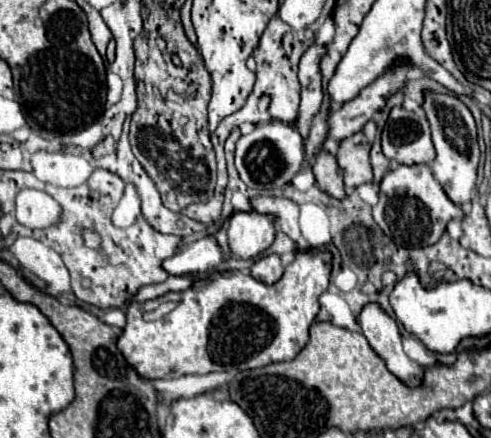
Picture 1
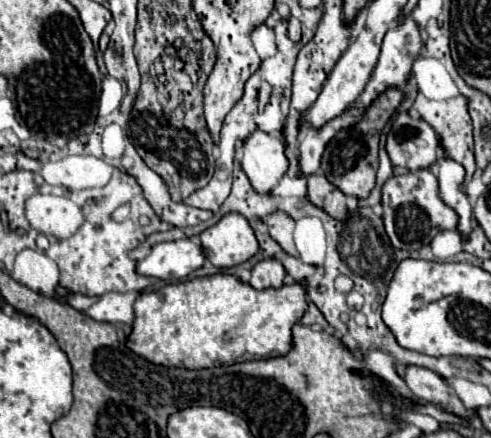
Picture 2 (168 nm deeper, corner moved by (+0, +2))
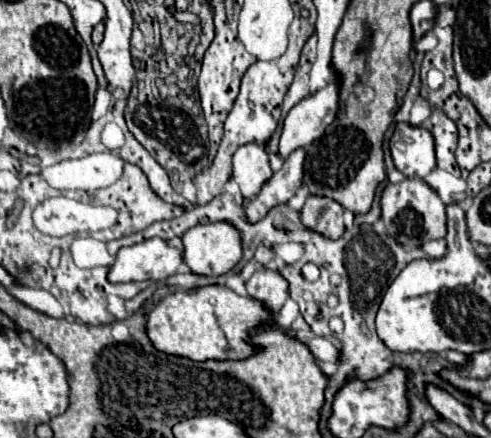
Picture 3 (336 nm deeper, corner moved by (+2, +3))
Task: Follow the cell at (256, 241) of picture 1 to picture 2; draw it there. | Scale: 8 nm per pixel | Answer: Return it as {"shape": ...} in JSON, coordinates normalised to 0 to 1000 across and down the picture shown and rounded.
{"shape":[[[464,486],[440,514],[411,527],[407,555],[415,587],[448,614],[489,605],[525,578],[517,527],[489,486]]]}

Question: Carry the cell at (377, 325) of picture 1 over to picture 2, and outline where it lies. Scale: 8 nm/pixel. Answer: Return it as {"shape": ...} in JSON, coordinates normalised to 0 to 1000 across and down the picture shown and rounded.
{"shape":[[[835,833],[823,847],[823,870],[827,870],[827,879],[835,884],[835,893],[839,893],[839,902],[847,911],[896,925],[904,938],[925,943],[925,947],[933,947],[941,957],[957,957],[965,947],[961,934],[949,934],[937,920],[925,888],[912,884],[904,874],[904,865],[896,856],[888,856],[884,847],[876,847],[876,842]]]}

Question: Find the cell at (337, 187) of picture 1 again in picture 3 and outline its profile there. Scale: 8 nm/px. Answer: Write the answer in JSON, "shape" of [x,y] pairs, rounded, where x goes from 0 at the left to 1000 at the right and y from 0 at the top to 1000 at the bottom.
{"shape":[[[627,447],[615,475],[615,511],[652,530],[664,543],[692,543],[701,530],[697,470],[664,447]]]}

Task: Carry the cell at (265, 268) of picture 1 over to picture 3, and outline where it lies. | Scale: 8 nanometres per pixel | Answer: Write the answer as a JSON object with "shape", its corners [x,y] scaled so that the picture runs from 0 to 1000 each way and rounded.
{"shape":[[[530,612],[501,644],[501,662],[505,676],[538,689],[554,712],[566,712],[587,676],[587,644],[574,635],[570,621]]]}

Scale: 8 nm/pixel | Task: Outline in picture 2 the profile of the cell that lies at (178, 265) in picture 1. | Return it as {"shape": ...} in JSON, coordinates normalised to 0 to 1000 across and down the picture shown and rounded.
{"shape":[[[363,546],[322,555],[305,578],[277,600],[277,619],[297,632],[334,642],[371,642],[420,596],[407,555],[391,546]]]}

